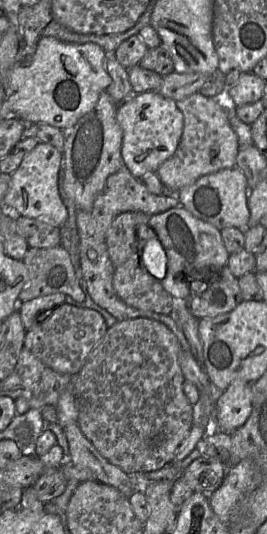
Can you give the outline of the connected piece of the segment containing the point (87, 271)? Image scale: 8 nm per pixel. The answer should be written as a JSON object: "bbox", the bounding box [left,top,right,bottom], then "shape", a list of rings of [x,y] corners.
{"bbox":[76,164,191,351],"shape":[[[123,164],[117,172],[108,176],[105,187],[96,197],[93,207],[88,211],[82,209],[77,210],[76,224],[79,234],[80,265],[87,290],[94,302],[107,310],[118,321],[145,317],[165,324],[175,334],[181,348],[185,351],[191,351],[191,345],[173,315],[165,315],[131,307],[117,295],[113,287],[115,266],[109,257],[106,243],[106,233],[112,221],[120,213],[141,211],[148,215],[154,215],[178,206],[180,206],[178,192],[177,196],[151,193],[143,182],[133,176],[127,166]]]}

